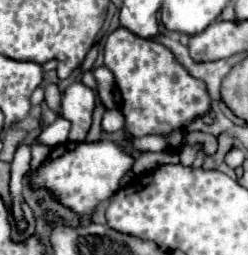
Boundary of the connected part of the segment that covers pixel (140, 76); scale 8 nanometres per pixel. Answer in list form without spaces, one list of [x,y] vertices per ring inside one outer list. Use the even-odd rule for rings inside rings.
[[[118,27],[106,37],[104,65],[114,73],[116,87],[122,95],[122,113],[126,117],[126,129],[134,137],[162,135],[168,137],[174,131],[186,129],[198,117],[210,111],[210,95],[206,83],[192,77],[172,55],[168,47],[154,39],[142,39]]]

